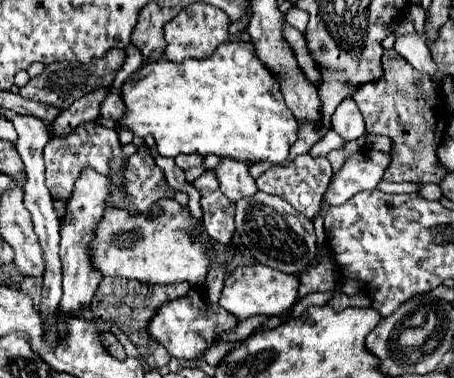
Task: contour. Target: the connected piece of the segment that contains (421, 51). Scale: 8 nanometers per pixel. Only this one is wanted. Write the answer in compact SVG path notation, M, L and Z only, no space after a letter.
M409 34L409 36L397 38L395 50L397 50L409 64L413 64L415 70L425 72L425 74L429 74L429 76L435 76L437 64L431 60L431 52L429 52L429 48L427 48L423 36Z

